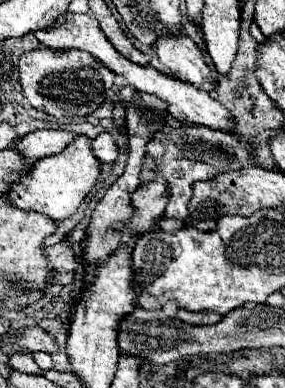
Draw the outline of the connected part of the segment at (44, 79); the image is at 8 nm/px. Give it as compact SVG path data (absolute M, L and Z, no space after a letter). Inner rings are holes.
M39 47L23 53L19 61L19 81L27 101L53 117L85 117L91 115L105 99L113 85L115 75L93 59L87 51L79 49L49 49Z

